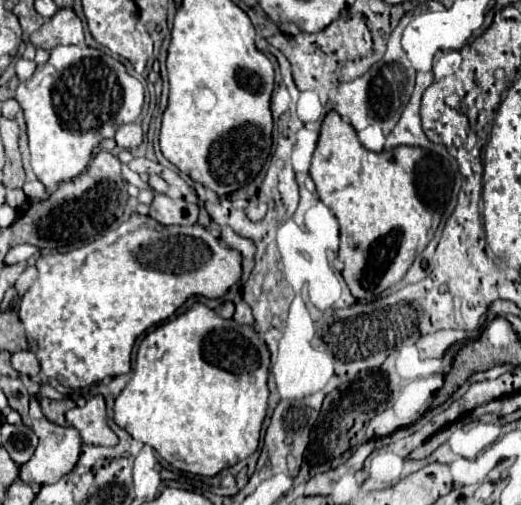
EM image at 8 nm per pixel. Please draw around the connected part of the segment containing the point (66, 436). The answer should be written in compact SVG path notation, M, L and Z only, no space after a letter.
M31 396L31 410L29 410L29 418L31 418L31 426L33 432L39 438L39 446L33 454L33 458L29 458L25 464L19 466L19 478L27 484L55 484L57 480L61 480L65 474L69 474L77 460L79 460L79 450L81 450L81 434L73 428L73 426L57 426L53 422L49 422L43 414L41 414L41 406L39 400L35 400Z

